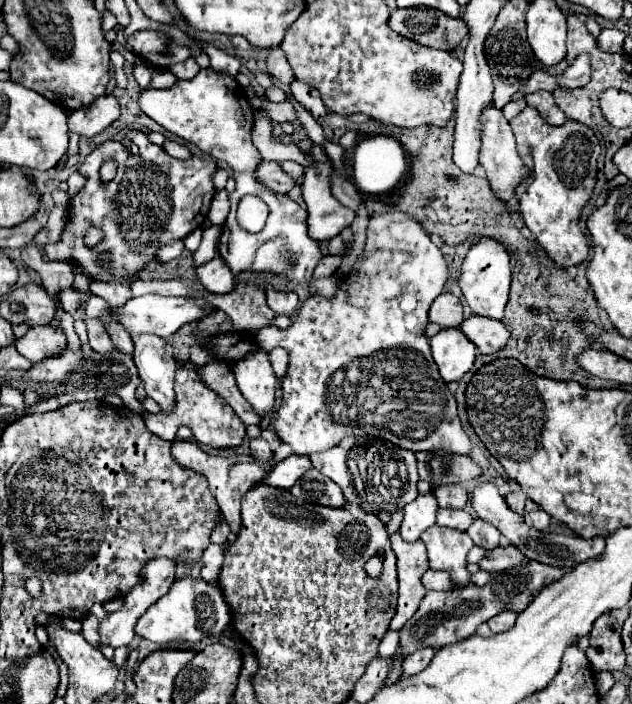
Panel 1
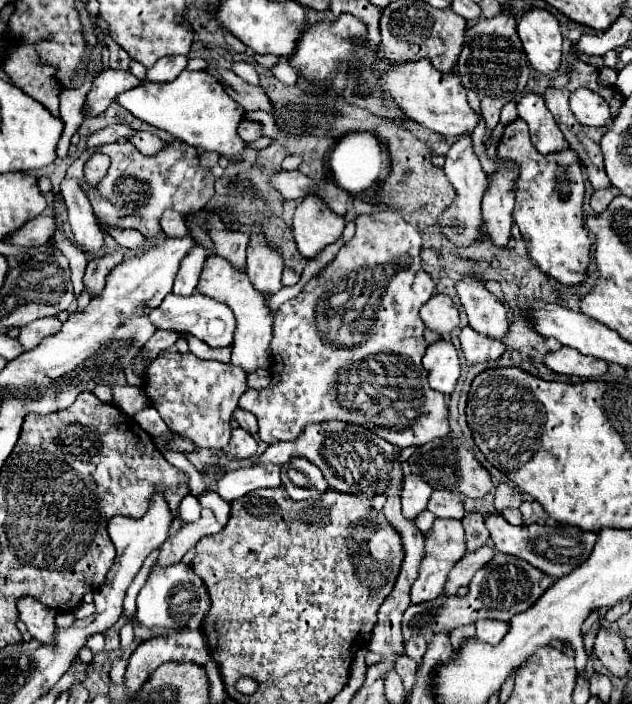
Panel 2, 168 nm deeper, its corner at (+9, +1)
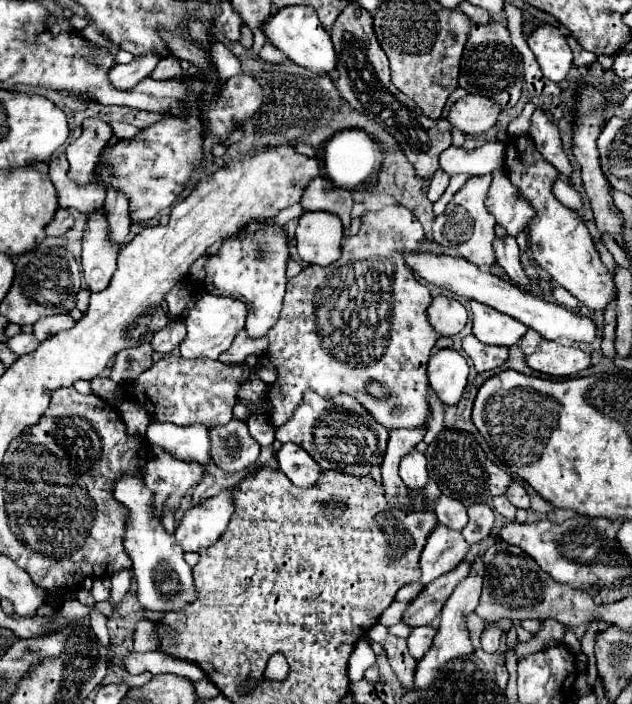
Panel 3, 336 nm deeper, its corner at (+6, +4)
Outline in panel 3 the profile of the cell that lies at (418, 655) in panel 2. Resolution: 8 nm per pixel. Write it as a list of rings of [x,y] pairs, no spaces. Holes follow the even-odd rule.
[[[423,625],[423,627],[417,627],[411,631],[409,635],[409,653],[419,661],[433,645],[433,637],[435,637],[435,629],[431,625]]]

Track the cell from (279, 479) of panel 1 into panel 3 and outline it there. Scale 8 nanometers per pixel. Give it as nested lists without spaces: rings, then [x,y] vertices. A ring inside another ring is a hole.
[[[225,489],[217,497],[191,507],[183,515],[179,527],[175,529],[175,539],[181,543],[183,551],[197,551],[217,541],[233,511],[233,501],[229,501],[231,491],[233,489]]]

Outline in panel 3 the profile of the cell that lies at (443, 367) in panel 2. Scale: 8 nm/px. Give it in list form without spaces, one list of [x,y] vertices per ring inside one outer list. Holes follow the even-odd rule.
[[[439,349],[435,355],[431,355],[427,377],[429,385],[443,401],[443,405],[459,403],[463,389],[467,385],[467,375],[469,375],[469,365],[465,357],[455,349]]]

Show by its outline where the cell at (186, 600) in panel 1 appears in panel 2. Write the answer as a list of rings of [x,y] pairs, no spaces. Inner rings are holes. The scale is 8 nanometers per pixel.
[[[174,564],[166,570],[154,568],[138,594],[136,620],[144,628],[166,628],[166,630],[200,630],[210,610],[210,596],[202,580],[192,572],[188,564]]]

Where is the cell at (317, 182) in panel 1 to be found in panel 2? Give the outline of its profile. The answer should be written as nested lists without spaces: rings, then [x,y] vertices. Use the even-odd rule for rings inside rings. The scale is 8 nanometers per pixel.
[[[308,194],[294,212],[296,248],[304,258],[316,256],[324,246],[336,242],[344,230],[344,216],[334,214],[322,198]]]

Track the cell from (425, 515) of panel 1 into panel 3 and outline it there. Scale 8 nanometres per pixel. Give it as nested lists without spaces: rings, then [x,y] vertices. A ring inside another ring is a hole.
[[[411,449],[399,465],[399,475],[403,479],[403,483],[411,489],[411,491],[421,491],[427,483],[427,469],[425,469],[425,455],[417,449]]]

